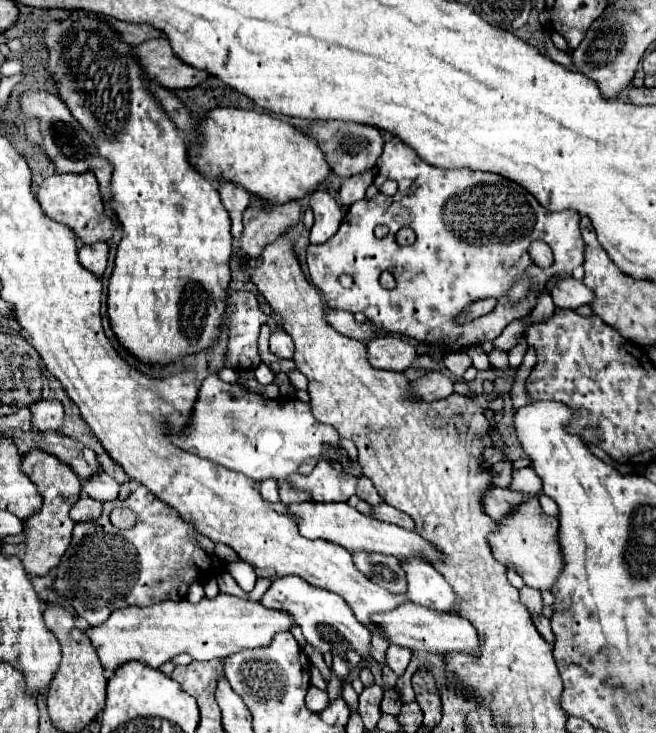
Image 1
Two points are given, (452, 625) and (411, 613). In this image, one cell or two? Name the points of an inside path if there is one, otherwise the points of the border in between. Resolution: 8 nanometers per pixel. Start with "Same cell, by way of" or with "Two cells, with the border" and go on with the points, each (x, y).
Same cell, by way of (432, 620)

